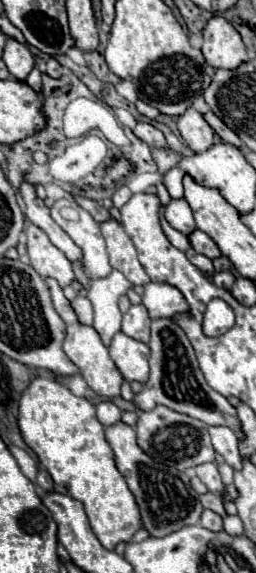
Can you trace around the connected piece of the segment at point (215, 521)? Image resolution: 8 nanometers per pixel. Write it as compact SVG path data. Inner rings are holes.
M204 510L200 524L202 524L204 528L212 530L212 532L218 532L218 530L222 530L222 516L218 516L218 514L212 512L212 510Z

